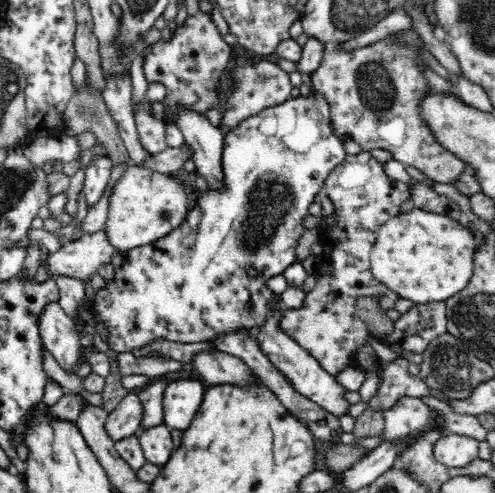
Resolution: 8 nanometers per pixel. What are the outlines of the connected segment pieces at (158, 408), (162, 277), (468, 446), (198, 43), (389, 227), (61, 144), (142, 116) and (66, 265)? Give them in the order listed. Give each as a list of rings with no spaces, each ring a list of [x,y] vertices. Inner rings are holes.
[[[160,377],[148,383],[137,394],[142,403],[142,422],[135,433],[137,436],[142,431],[164,424],[163,394],[168,383],[165,377]]]
[[[317,92],[315,95],[310,94],[308,98],[301,96],[298,98],[290,97],[281,105],[264,109],[261,113],[240,122],[239,125],[236,125],[236,128],[230,129],[223,140],[222,173],[224,173],[224,176],[222,176],[222,179],[224,179],[224,186],[199,191],[196,205],[191,210],[188,210],[180,227],[172,230],[166,237],[124,252],[123,264],[115,270],[114,279],[106,281],[106,286],[100,288],[91,300],[84,298],[84,303],[80,304],[80,308],[78,308],[78,314],[72,316],[79,337],[86,331],[94,332],[95,326],[100,323],[109,331],[106,348],[110,348],[116,353],[138,355],[139,352],[148,349],[149,343],[155,341],[170,341],[182,344],[209,342],[214,347],[218,338],[224,338],[228,334],[246,332],[254,327],[263,327],[266,324],[269,312],[282,305],[280,294],[274,293],[267,283],[271,278],[283,275],[290,265],[300,262],[296,256],[296,249],[305,231],[304,220],[309,214],[309,207],[321,197],[328,175],[347,157],[342,141],[332,132],[330,122],[331,116],[328,103]],[[248,302],[252,304],[251,311],[246,309]]]
[[[447,433],[433,445],[434,458],[451,469],[462,469],[478,457],[478,440]]]
[[[201,11],[194,17],[188,17],[186,24],[183,27],[176,28],[174,34],[170,42],[158,41],[146,50],[144,72],[147,82],[162,82],[166,86],[167,95],[163,103],[167,104],[169,108],[176,108],[176,104],[179,104],[179,106],[185,106],[185,108],[205,112],[210,106],[218,106],[220,104],[218,102],[218,84],[220,84],[218,78],[226,74],[226,66],[232,58],[230,56],[232,48],[222,39],[222,35],[216,29],[216,24],[212,18]]]
[[[414,208],[380,226],[370,256],[370,271],[377,282],[414,305],[445,301],[470,282],[474,250],[474,236],[456,220]]]
[[[62,134],[54,138],[37,138],[19,149],[22,155],[32,163],[34,169],[43,169],[46,161],[63,160],[65,163],[80,156],[78,139]]]
[[[144,105],[137,106],[133,115],[142,150],[151,155],[163,151],[167,147],[164,141],[163,120],[156,118],[152,111]]]
[[[105,230],[81,236],[78,240],[61,246],[57,252],[48,254],[44,265],[48,269],[48,280],[54,277],[70,277],[86,281],[97,273],[97,269],[109,264],[118,251],[110,245]]]

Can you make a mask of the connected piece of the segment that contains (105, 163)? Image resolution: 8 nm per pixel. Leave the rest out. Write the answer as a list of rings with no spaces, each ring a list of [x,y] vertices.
[[[96,155],[85,168],[82,200],[88,202],[90,207],[102,198],[112,168],[112,162],[106,155]]]

